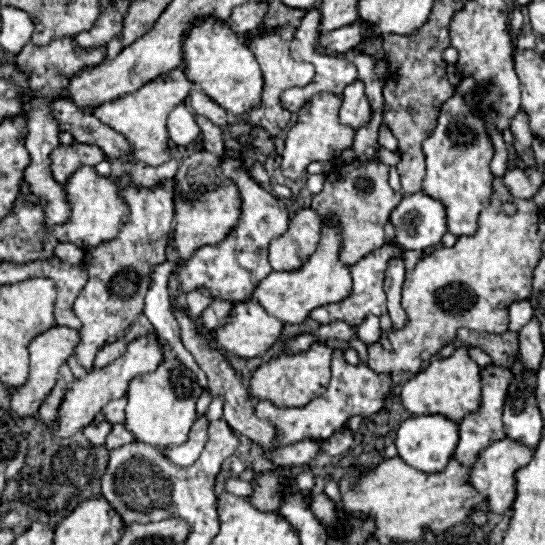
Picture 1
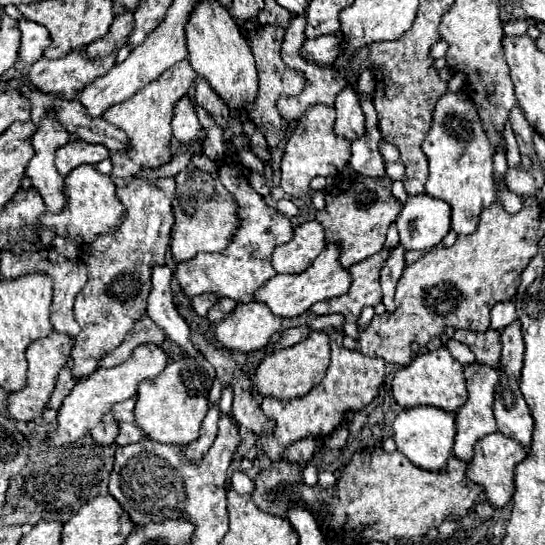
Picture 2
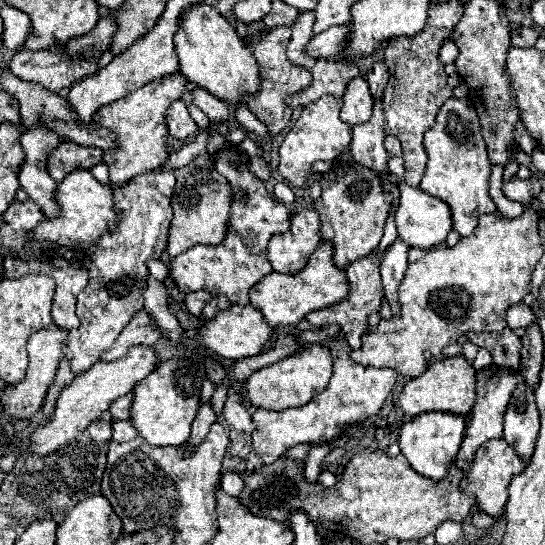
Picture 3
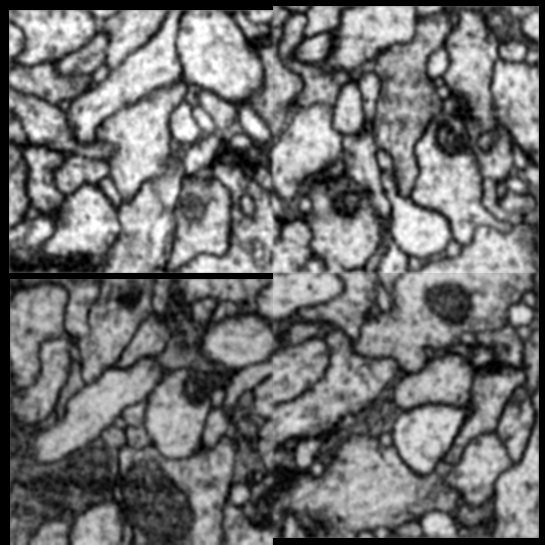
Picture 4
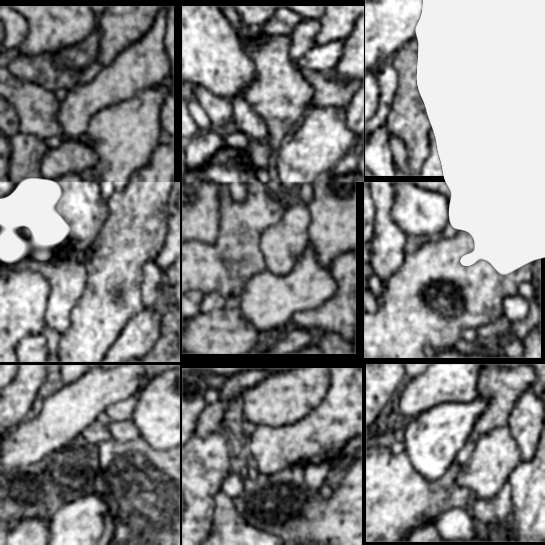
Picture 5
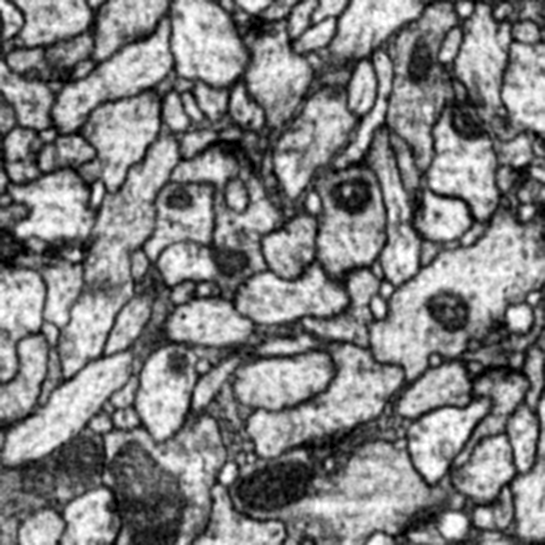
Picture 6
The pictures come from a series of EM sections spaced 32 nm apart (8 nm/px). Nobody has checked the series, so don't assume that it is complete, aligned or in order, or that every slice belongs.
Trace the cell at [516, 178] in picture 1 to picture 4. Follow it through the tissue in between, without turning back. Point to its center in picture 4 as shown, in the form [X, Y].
[515, 203]

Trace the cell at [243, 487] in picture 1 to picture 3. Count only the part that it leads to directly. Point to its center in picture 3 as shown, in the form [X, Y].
[231, 483]

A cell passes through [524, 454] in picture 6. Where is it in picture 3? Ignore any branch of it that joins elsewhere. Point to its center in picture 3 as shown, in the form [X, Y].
[522, 419]

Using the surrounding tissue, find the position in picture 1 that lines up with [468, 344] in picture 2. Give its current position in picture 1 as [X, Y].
[485, 346]

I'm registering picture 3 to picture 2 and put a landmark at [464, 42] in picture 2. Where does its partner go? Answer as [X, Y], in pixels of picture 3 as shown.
[473, 51]

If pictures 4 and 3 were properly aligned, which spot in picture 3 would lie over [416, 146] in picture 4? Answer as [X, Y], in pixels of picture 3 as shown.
[425, 134]

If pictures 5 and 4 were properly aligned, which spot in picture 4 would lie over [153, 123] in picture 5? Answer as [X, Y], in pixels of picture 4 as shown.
[162, 128]

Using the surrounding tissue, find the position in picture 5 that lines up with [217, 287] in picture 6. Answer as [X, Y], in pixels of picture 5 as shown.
[222, 297]

